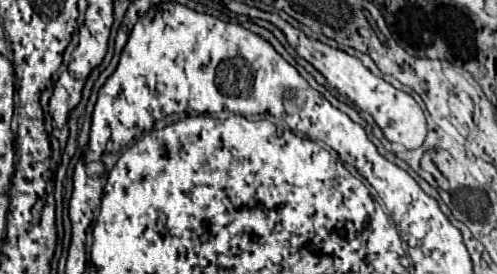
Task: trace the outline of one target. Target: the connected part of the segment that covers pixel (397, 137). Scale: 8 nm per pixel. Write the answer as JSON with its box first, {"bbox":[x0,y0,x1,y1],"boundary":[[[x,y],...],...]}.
{"bbox":[278,19,426,149],"boundary":[[[278,19],[278,29],[286,35],[288,43],[296,49],[296,53],[306,59],[308,63],[312,63],[328,81],[330,87],[334,87],[340,95],[348,97],[358,109],[370,113],[374,117],[374,121],[378,123],[378,127],[382,129],[384,137],[390,143],[400,143],[406,149],[418,149],[424,139],[426,139],[426,119],[424,113],[420,109],[420,105],[404,91],[394,89],[390,83],[386,83],[384,79],[372,75],[360,59],[340,51],[340,49],[332,49],[320,41],[312,41],[308,39],[302,31],[294,29],[290,23]]]}

